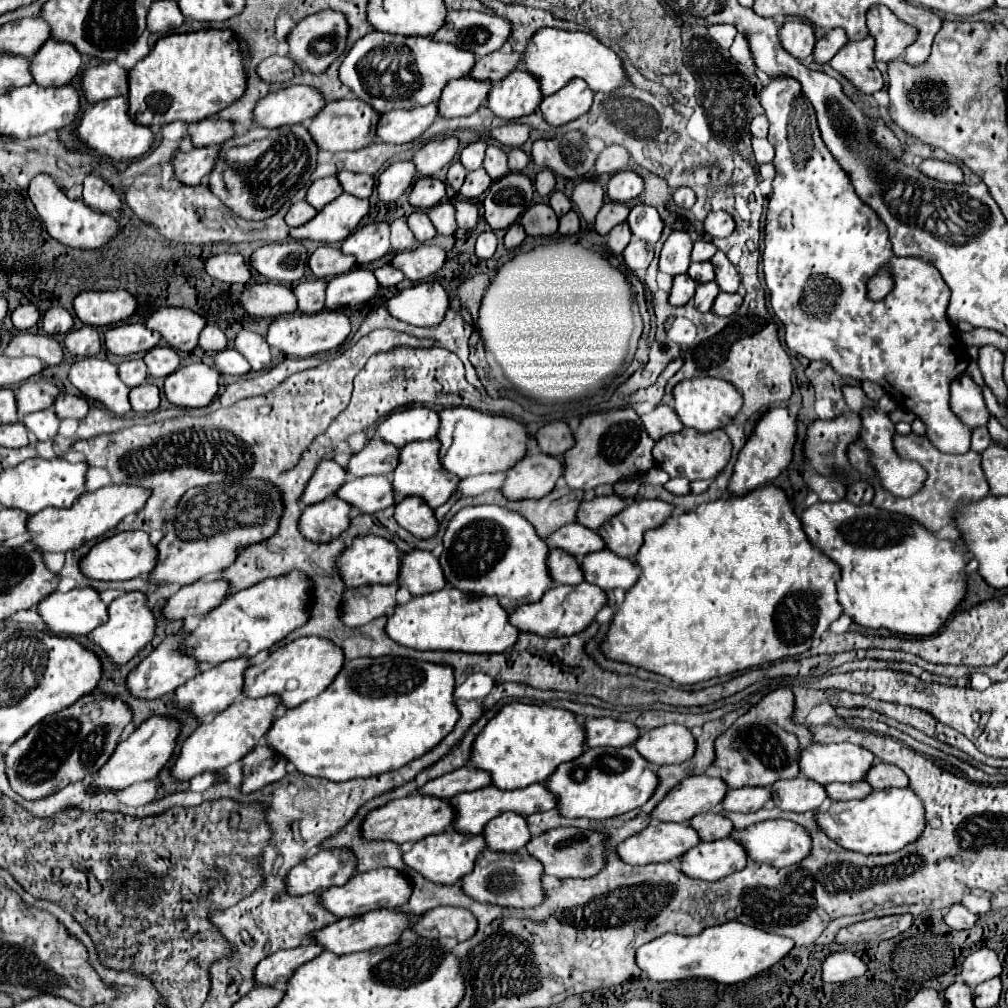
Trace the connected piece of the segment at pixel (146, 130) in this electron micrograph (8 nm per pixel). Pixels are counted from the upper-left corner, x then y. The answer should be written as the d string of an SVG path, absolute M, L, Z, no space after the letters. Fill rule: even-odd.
M127 97L105 99L105 101L99 101L97 105L89 107L89 111L83 113L83 119L79 123L79 135L95 153L107 155L115 161L143 157L151 149L151 143L155 139L155 133L151 131L151 127L145 127L129 117Z

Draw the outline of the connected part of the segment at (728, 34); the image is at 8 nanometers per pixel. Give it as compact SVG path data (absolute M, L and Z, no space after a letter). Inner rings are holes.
M709 25L709 35L723 47L723 49L729 49L735 35L737 35L737 29L733 25Z

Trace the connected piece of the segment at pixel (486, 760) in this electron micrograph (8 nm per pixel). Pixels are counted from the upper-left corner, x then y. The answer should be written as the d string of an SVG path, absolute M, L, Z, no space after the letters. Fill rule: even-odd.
M509 703L477 735L471 761L475 767L491 773L495 787L521 789L531 783L547 781L561 763L575 759L585 749L585 727L577 721L575 713L547 705Z

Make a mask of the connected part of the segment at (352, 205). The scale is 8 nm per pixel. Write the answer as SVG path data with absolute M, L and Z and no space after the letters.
M343 193L333 203L325 205L317 217L309 223L289 231L289 239L301 241L321 241L321 243L339 243L359 225L359 221L369 213L369 199L357 199L355 195Z

